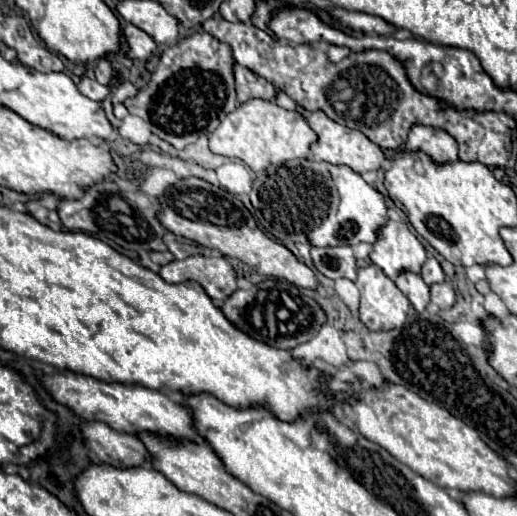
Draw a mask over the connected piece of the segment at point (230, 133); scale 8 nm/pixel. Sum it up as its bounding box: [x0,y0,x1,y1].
[209,98,317,172]

